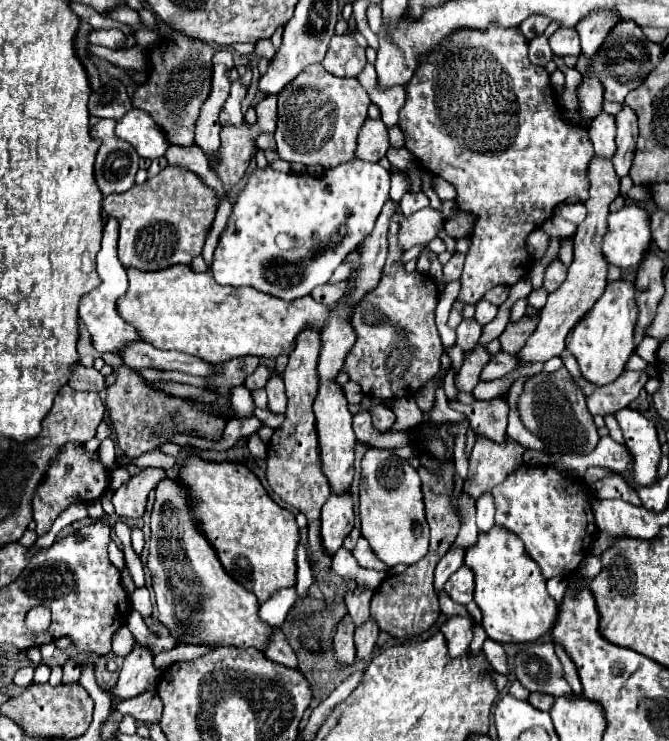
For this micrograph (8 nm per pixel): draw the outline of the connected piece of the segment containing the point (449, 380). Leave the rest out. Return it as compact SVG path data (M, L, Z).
M450 369L444 379L443 387L445 390L445 394L449 400L454 400L457 393L459 393L459 391L457 391L457 388L455 387L455 384L454 384L455 373L456 372L454 369Z

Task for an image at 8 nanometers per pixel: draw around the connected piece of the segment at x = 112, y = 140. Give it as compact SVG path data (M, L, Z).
M99 119L97 125L91 127L93 139L101 141L95 161L95 179L103 197L131 189L139 169L137 151L133 151L129 143L121 143L121 139L113 135L113 127L115 123L109 119Z

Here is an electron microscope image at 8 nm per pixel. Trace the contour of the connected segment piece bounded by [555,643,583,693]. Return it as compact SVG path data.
M555 643L555 651L557 651L557 657L559 657L559 659L561 659L561 663L563 663L567 683L573 687L573 691L575 691L575 693L583 693L583 687L581 687L581 681L579 681L579 673L577 673L575 663L571 661L571 657L567 655L567 651L565 651L559 643Z

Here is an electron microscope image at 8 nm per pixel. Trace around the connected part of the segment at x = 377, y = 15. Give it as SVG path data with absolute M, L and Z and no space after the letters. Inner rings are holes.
M371 5L367 9L367 19L371 30L378 35L382 24L382 10L380 6Z

